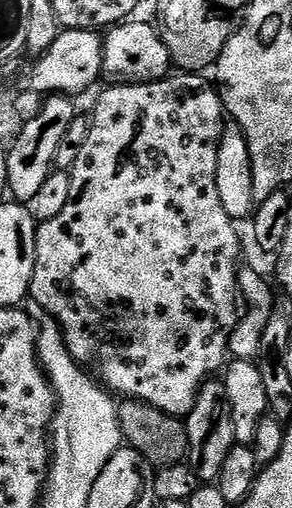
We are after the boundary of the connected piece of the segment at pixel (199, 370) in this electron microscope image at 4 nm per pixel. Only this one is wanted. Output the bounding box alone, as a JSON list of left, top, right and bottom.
[29,74,241,418]

